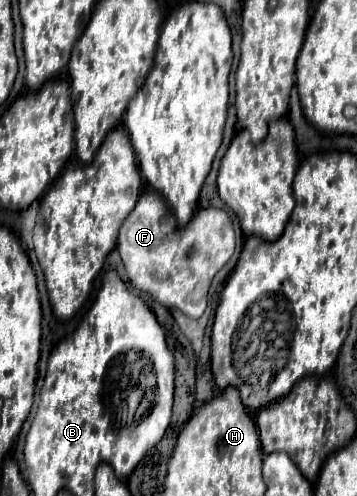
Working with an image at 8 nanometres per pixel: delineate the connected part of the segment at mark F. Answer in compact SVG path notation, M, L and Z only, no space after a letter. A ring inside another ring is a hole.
M146 191L120 229L118 253L136 289L148 293L160 305L180 309L196 319L206 309L214 275L234 253L234 227L224 211L208 207L200 209L184 229L176 229L176 219L164 199Z

